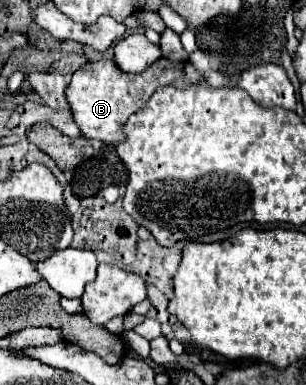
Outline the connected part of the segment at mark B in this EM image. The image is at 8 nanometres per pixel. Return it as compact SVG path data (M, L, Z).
M165 57L157 59L147 71L139 75L127 75L115 67L111 59L101 61L89 61L81 69L77 69L71 77L71 83L67 87L67 99L71 103L71 111L75 117L75 123L79 125L81 133L87 139L101 139L105 143L121 143L125 139L123 125L127 123L129 115L145 107L149 97L163 85L181 87L185 77L185 65L173 63Z

